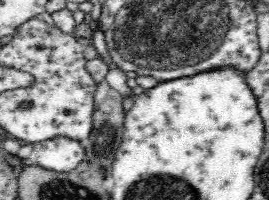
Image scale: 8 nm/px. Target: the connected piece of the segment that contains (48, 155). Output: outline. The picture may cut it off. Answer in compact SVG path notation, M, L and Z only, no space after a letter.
M55 137L35 143L33 149L33 160L37 165L56 173L68 173L87 159L82 143L67 137Z

